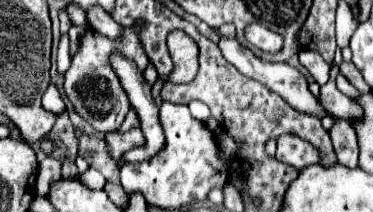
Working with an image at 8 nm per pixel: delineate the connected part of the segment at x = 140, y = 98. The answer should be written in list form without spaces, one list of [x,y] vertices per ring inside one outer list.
[[[112,52],[110,64],[112,64],[116,76],[120,78],[120,84],[126,90],[130,104],[138,112],[140,128],[146,138],[146,142],[140,148],[128,150],[122,158],[126,162],[150,160],[152,156],[158,156],[166,144],[164,130],[162,130],[160,116],[158,116],[158,106],[152,96],[152,86],[146,82],[144,72],[136,66],[136,62],[128,60],[126,56],[120,56],[120,52]]]

